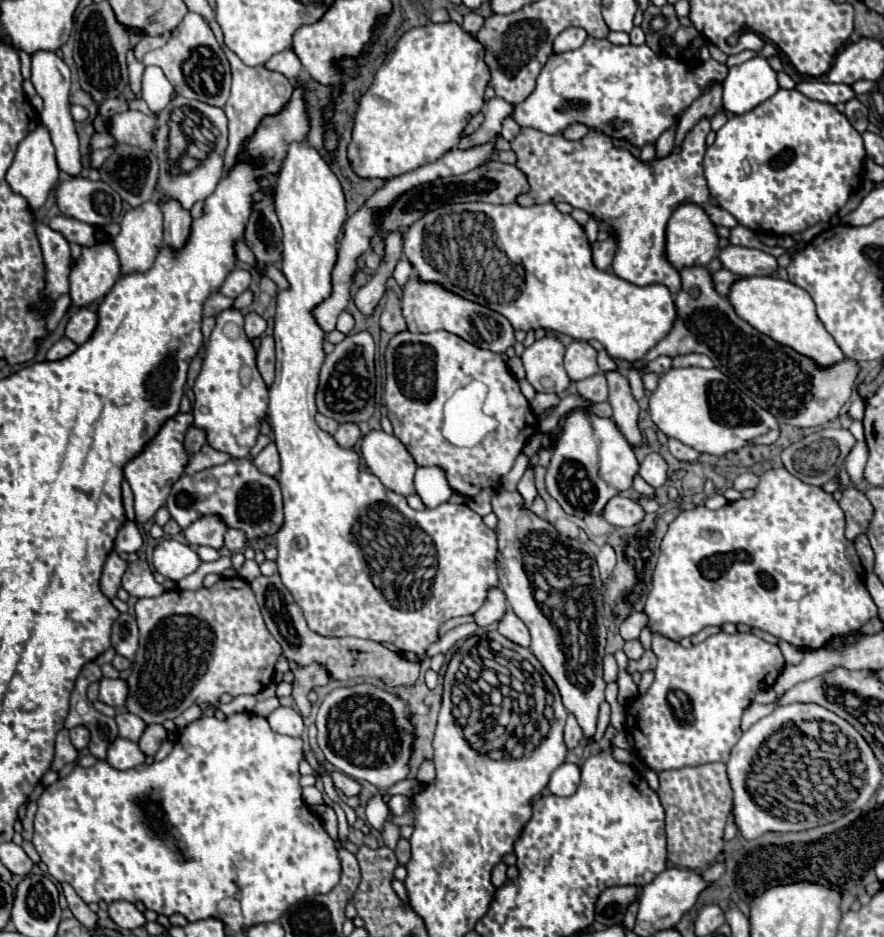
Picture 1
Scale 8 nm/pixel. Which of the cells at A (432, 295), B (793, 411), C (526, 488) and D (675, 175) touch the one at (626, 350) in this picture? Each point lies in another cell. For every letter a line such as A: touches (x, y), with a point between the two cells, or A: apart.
A: touches (468, 299)
B: touches (669, 331)
C: apart
D: touches (641, 285)

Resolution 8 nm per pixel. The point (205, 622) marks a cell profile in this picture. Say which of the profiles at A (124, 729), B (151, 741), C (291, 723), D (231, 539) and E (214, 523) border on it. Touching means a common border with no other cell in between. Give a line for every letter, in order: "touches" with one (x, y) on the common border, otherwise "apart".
A: touches (137, 715)
B: touches (155, 723)
C: apart
D: apart
E: apart

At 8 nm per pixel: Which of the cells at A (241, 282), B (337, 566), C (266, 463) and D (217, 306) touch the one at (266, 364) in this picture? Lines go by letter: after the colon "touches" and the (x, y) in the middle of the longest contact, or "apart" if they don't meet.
A: apart
B: touches (274, 357)
C: apart
D: apart

